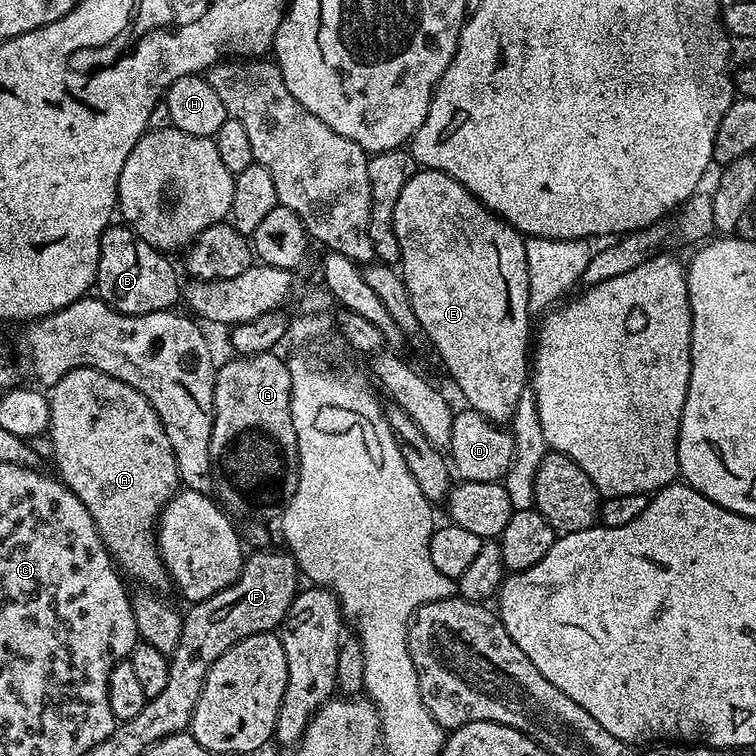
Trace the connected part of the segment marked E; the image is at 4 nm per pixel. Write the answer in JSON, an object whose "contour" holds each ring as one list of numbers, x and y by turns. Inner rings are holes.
{"contour":[[433,168,418,170,406,182,402,194,398,194,398,202,394,202,394,218,392,219,394,234,398,234,398,246,400,247,399,271,402,273,404,285,410,294,410,306,414,306,414,314,418,317,423,339,432,343,434,351,440,355,446,371,452,375,458,391,464,395,463,403,472,408,478,414,482,414,487,420,508,422,516,412,520,399,526,396,526,389,530,384,530,332,528,336,528,271,526,270,526,250,524,249,525,237,516,229,511,228,506,221,501,220,495,212,485,206,476,196,466,190,454,178,450,178,445,172,435,172]]}

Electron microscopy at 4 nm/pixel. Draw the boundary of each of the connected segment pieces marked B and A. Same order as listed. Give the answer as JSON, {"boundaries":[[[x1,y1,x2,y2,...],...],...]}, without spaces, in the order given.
{"boundaries":[[[109,226,100,239,100,257,96,271,95,291,99,299,122,314,141,316,177,307,182,296,182,280,176,277,176,268,160,249,150,246,127,226]],[[96,368,70,370,47,393,50,402,50,422,46,433,52,439,52,452,56,455,56,468,62,483,86,506,94,526,108,547,117,569,129,581,153,590,169,587,170,577,160,556,156,542,156,529,165,504,181,487,176,459,166,438,166,430,150,402,134,386,100,372]]]}

